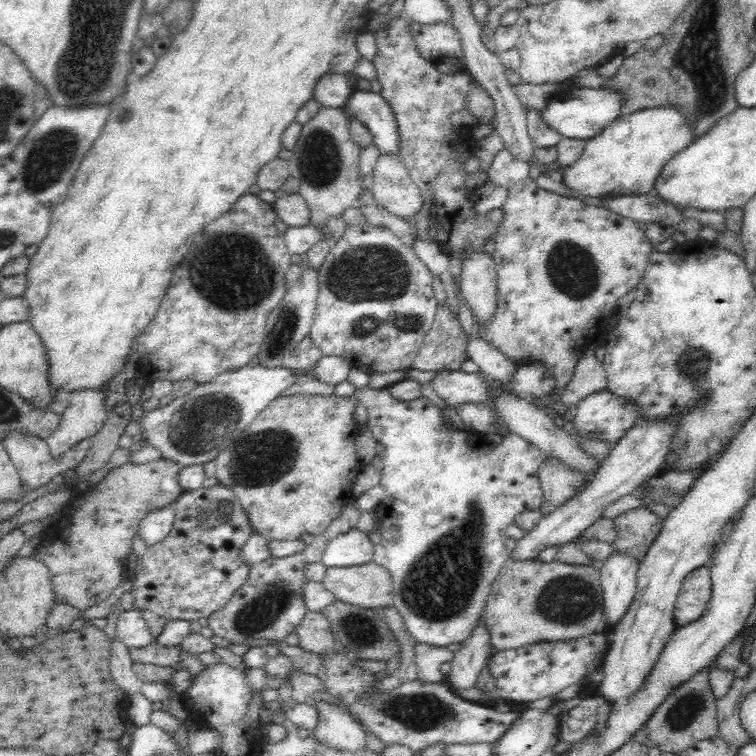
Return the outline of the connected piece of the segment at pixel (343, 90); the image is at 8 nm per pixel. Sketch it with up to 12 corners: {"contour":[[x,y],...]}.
{"contour":[[337,72],[320,75],[312,99],[322,107],[346,104],[352,86]]}

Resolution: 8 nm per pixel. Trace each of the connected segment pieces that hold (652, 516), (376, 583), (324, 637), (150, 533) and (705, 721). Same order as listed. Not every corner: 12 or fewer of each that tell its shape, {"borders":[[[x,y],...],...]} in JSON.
{"borders":[[[639,507],[614,518],[612,550],[640,562],[663,518]],[[373,561],[326,567],[319,583],[336,601],[393,604],[393,580]],[[305,614],[298,648],[324,655],[337,650],[330,623]],[[174,505],[154,509],[137,535],[148,546],[164,540],[174,526]],[[704,668],[672,689],[647,722],[656,753],[718,736]]]}

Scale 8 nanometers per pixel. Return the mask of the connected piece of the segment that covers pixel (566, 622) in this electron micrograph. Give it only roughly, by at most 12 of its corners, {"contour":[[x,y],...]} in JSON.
{"contour":[[516,559],[481,624],[497,652],[606,628],[599,567]]}

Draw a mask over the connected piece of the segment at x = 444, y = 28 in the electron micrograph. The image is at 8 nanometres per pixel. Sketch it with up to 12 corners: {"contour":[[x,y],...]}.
{"contour":[[418,24],[410,33],[422,57],[438,65],[462,62],[452,24]]}

